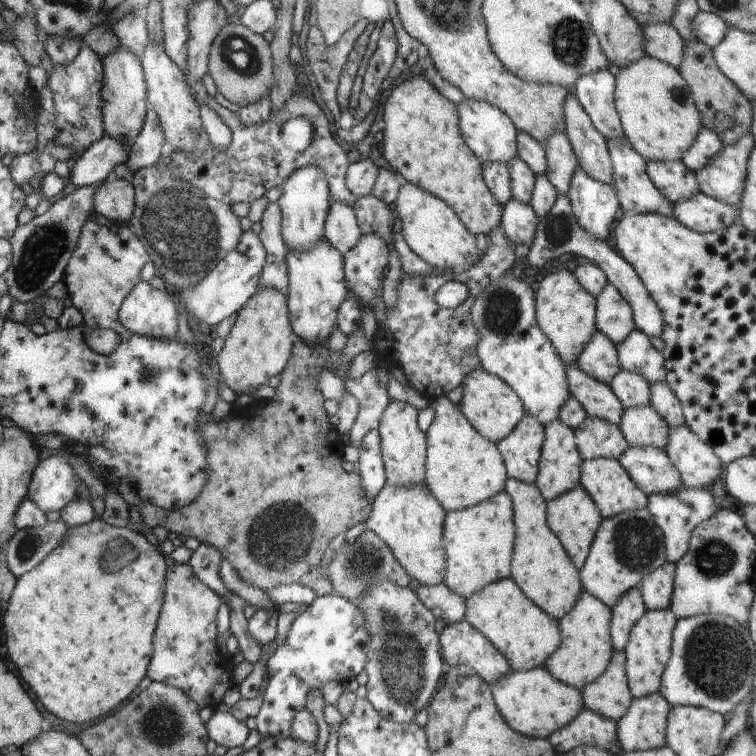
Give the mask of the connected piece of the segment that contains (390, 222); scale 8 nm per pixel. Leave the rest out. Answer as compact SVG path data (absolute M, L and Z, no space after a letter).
M372 195L357 197L352 207L362 234L380 234L380 238L384 240L384 244L392 248L394 244L394 233L398 230L398 221L393 207Z

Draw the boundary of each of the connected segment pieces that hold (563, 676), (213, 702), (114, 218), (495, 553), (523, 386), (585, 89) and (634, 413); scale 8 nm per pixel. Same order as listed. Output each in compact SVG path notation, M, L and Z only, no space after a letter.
M582 589L572 610L559 618L562 644L544 664L545 669L556 680L582 690L600 676L613 655L613 644L610 636L611 608L598 598Z
M172 559L168 560L164 600L153 637L153 656L148 665L146 676L154 682L179 688L197 704L199 710L208 706L216 711L217 707L223 703L226 690L235 684L232 679L234 664L230 657L221 653L216 642L216 636L218 636L216 614L223 601L219 594L210 590L194 574L189 564L176 564Z
M113 177L97 187L94 195L94 213L108 218L110 222L128 225L135 207L133 183Z
M505 490L476 506L446 513L443 524L446 556L443 583L450 590L467 599L488 584L511 578L516 538L513 516L513 502Z
M502 275L474 295L471 318L478 332L476 352L480 364L492 376L504 380L522 401L524 410L543 427L559 419L560 408L570 397L565 364L536 322L535 291L526 282Z
M609 70L579 76L572 89L594 128L606 140L625 137L615 107L615 76Z
M651 404L642 408L625 408L619 427L628 446L654 446L665 450L668 444L668 424Z

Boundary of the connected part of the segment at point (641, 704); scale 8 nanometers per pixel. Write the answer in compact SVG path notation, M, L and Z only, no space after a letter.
M659 692L633 698L626 714L617 722L618 742L624 751L666 747L666 725L671 706Z

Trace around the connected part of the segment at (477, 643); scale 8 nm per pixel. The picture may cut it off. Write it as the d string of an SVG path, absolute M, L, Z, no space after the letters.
M466 619L445 626L439 636L439 641L441 654L447 667L456 668L456 666L466 665L489 685L498 682L502 676L506 676L511 671L506 657L502 656L502 653L498 652L490 640L482 632L478 632Z

